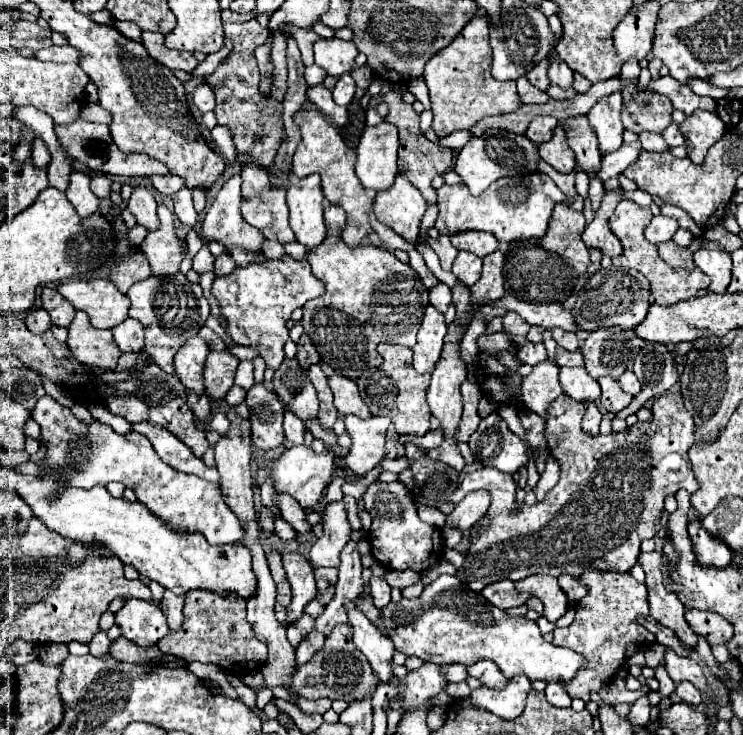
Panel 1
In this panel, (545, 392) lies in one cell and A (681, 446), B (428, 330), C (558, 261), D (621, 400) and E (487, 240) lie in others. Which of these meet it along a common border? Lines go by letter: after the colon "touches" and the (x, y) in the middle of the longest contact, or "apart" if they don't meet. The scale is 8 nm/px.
A: touches (551, 403)
B: apart
C: apart
D: apart
E: apart

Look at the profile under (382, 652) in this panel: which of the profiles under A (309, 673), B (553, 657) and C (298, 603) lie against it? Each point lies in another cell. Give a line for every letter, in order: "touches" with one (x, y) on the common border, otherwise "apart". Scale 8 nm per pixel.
A: touches (362, 653)
B: touches (375, 626)
C: apart

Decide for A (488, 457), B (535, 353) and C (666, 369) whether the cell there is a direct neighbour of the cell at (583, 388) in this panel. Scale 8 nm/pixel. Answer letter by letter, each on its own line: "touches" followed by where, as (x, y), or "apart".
A: apart
B: apart
C: apart

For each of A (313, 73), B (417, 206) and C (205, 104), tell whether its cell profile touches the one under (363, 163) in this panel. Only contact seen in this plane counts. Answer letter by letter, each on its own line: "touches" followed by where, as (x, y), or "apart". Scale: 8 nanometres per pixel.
A: apart
B: touches (388, 187)
C: apart

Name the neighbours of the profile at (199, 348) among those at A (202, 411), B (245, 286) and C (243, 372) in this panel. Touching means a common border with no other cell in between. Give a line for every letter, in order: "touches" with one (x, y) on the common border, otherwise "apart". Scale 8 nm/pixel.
A: touches (195, 392)
B: apart
C: apart

